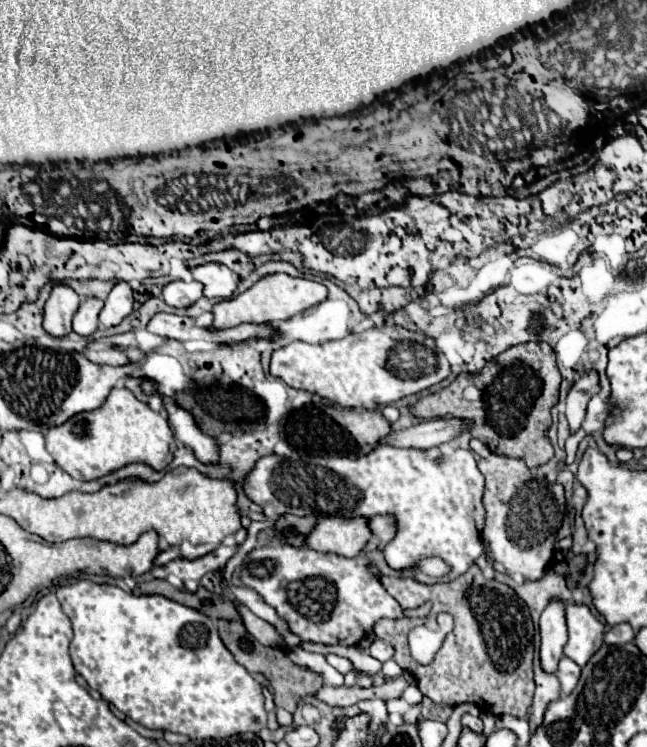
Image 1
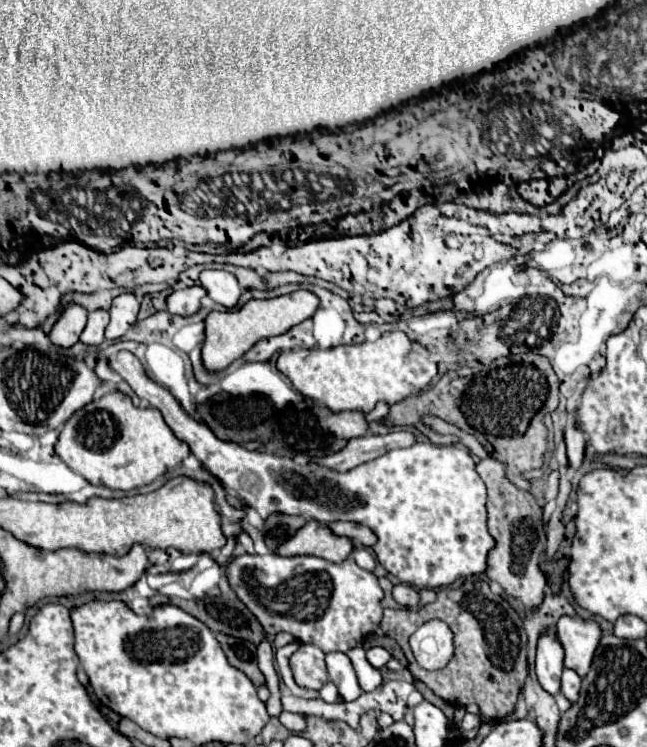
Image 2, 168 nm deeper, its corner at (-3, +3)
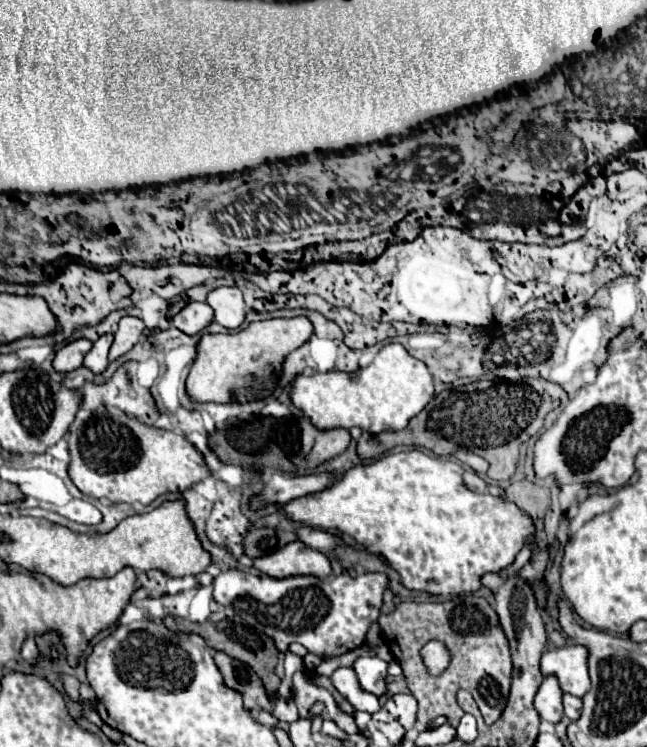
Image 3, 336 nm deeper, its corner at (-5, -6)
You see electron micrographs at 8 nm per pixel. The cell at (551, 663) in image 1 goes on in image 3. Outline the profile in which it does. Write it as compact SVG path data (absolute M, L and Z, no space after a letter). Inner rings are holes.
M545 678L541 684L541 690L535 696L535 710L539 712L541 720L557 724L563 718L563 706L561 706L561 688L557 686L557 678Z

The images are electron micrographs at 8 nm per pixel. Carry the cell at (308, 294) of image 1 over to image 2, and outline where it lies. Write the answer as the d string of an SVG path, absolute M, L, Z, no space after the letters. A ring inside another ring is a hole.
M299 289L289 295L273 297L273 299L251 299L239 309L211 311L205 319L205 343L203 343L203 365L207 371L221 371L239 359L245 351L249 351L259 339L273 337L289 331L289 327L313 317L319 307L319 297L311 291Z

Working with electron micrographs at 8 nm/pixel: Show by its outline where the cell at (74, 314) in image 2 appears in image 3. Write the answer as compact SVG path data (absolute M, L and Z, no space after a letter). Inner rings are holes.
M81 338L81 340L75 340L71 344L67 344L65 348L61 348L57 354L55 354L55 360L53 360L53 368L61 374L67 374L71 370L77 370L81 364L83 364L83 358L85 354L91 350L91 342Z

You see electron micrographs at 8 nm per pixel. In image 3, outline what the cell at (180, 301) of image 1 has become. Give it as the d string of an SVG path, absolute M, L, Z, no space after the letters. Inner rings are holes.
M189 302L189 304L171 320L171 324L173 324L177 330L181 330L181 332L185 332L185 334L189 334L189 336L201 332L201 330L207 328L211 322L213 322L213 308L211 308L209 304L203 304L203 302Z

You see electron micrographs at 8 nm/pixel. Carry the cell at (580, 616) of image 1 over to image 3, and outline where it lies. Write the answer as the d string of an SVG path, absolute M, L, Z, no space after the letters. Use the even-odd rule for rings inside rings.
M561 646L555 652L545 652L541 656L541 674L555 676L563 694L583 698L589 688L587 674L587 654L583 646Z

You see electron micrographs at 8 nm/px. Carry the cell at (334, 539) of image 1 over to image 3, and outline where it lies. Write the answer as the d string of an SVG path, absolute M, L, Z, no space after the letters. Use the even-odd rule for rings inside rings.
M291 542L289 546L253 560L253 568L269 578L291 578L291 576L315 576L319 580L331 574L331 562L321 552L309 550L303 542Z

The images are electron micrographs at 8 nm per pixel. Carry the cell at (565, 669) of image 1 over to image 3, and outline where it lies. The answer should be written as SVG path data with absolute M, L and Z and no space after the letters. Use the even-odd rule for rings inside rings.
M565 694L563 696L563 708L565 708L565 716L569 720L577 720L579 718L579 712L581 712L581 700L579 698L573 698L571 694Z

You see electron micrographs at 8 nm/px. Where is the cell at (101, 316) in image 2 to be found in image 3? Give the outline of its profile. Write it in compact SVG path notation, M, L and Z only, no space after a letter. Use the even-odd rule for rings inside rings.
M111 334L101 336L101 338L93 344L91 352L85 356L85 368L89 368L93 374L105 372L105 368L107 368L107 364L109 364L107 354L109 354L111 342L113 342L113 336L111 336Z

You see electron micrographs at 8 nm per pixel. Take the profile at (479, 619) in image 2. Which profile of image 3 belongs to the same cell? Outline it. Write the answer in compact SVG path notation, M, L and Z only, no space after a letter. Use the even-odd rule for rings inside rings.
M465 594L443 604L401 602L395 606L391 614L381 616L379 624L383 628L389 650L403 668L403 674L407 678L407 688L419 702L417 722L421 726L427 726L437 716L445 716L447 722L455 726L463 714L463 710L455 702L455 694L459 688L465 688L473 694L473 700L477 702L485 724L493 724L501 716L501 710L505 708L509 696L511 654L505 634L501 634L497 614L491 610L485 598L475 598L473 594ZM459 604L477 604L477 606L459 606ZM429 640L441 640L451 654L447 670L443 670L439 676L431 676L427 672L423 658L419 654Z

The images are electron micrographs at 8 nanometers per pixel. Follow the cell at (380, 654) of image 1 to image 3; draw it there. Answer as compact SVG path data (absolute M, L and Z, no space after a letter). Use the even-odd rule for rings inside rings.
M359 656L353 662L359 688L375 694L377 698L387 694L387 662L377 656Z

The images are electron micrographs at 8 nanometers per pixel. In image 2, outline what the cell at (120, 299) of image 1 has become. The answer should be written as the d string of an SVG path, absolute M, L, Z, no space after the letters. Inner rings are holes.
M121 293L113 299L113 305L109 309L111 313L111 321L107 325L105 337L107 339L119 339L137 319L137 311L139 311L139 301L133 293Z

